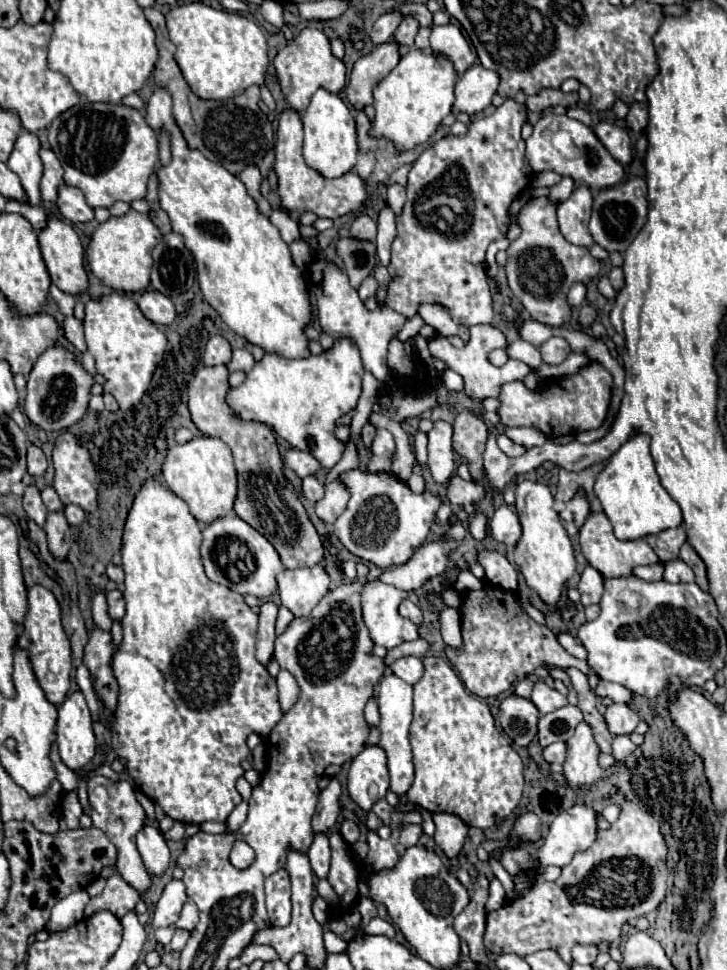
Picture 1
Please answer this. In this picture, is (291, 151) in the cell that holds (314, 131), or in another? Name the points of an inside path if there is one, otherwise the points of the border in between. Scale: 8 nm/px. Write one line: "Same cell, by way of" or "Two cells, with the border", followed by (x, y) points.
Two cells, with the border (302, 112), (304, 129), (303, 157), (307, 165), (310, 165), (315, 171), (319, 171), (323, 177)

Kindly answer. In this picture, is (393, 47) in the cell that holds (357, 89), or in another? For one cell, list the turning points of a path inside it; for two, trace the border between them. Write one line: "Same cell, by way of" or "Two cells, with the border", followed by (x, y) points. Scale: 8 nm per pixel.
Same cell, by way of (368, 62)

